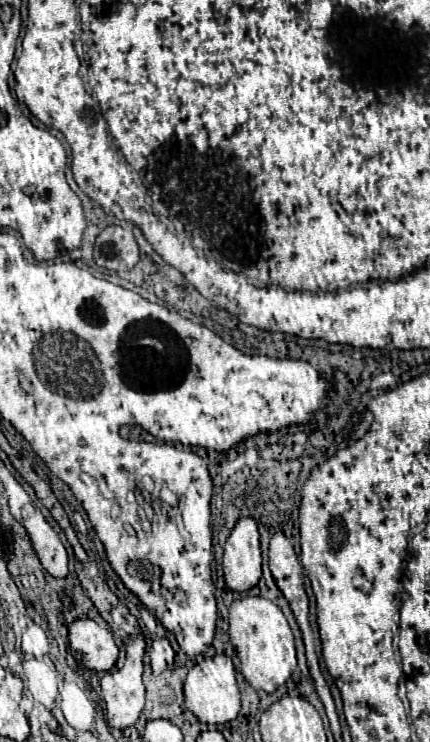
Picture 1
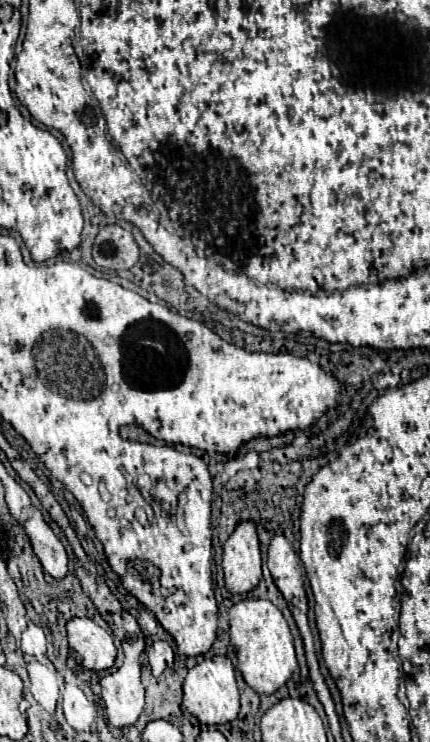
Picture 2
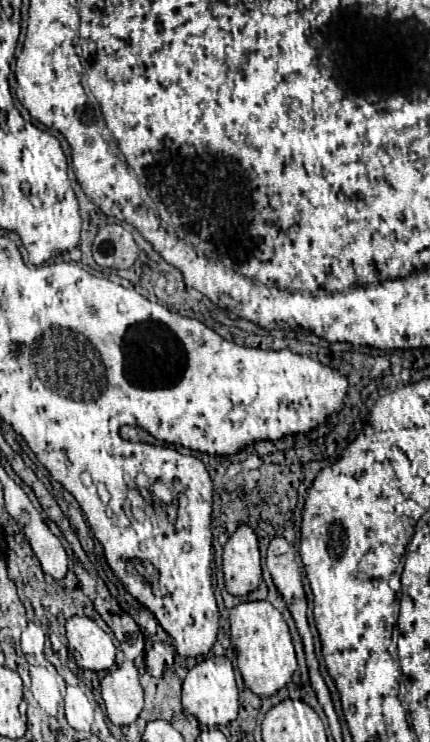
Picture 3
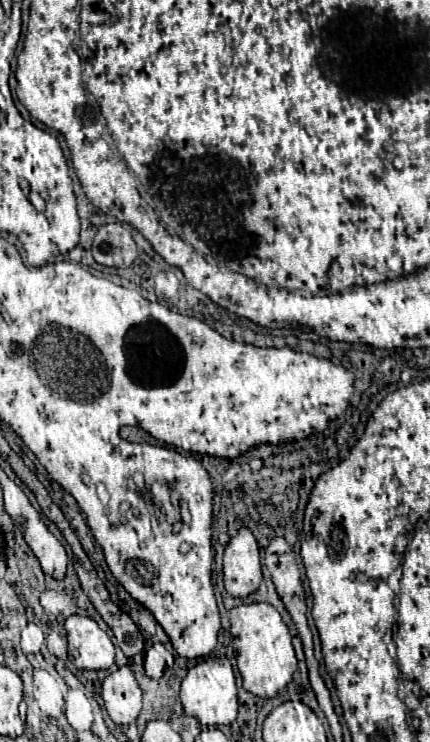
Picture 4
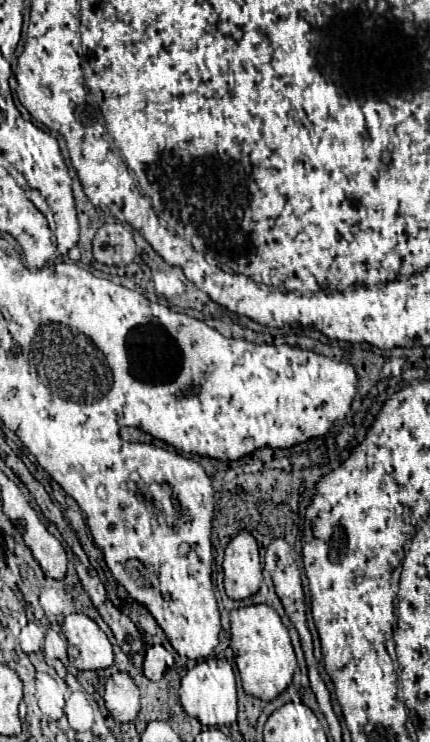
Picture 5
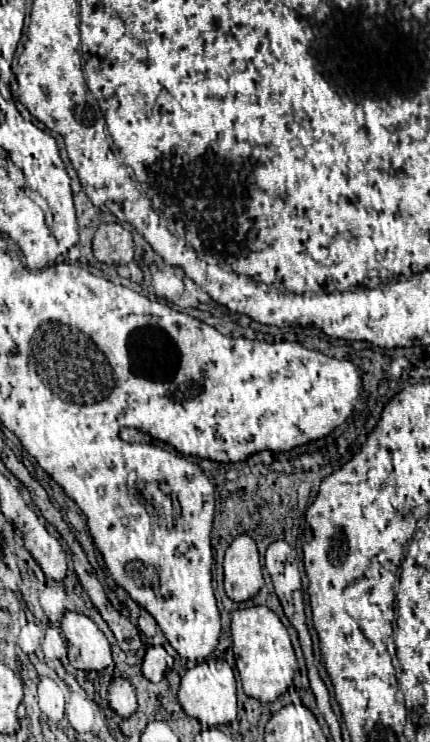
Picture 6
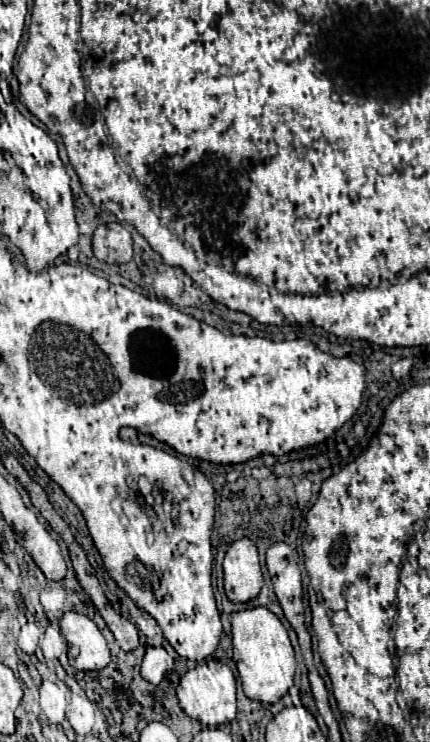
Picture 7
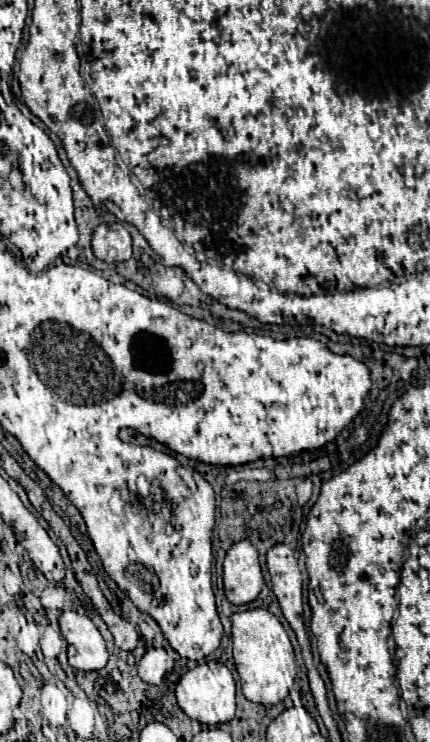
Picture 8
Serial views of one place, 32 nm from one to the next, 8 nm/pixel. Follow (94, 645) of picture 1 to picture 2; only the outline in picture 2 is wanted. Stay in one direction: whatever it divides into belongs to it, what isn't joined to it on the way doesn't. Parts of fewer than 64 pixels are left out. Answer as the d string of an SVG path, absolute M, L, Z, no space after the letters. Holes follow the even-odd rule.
M72 618L66 624L66 630L70 650L84 668L100 672L114 666L118 650L110 632L90 618Z

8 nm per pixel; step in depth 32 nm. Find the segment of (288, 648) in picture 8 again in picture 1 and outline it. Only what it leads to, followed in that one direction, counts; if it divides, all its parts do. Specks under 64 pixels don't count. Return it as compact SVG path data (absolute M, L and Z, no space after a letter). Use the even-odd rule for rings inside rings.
M244 596L230 606L230 642L242 662L242 676L254 690L274 692L296 668L294 636L282 610L268 598Z

